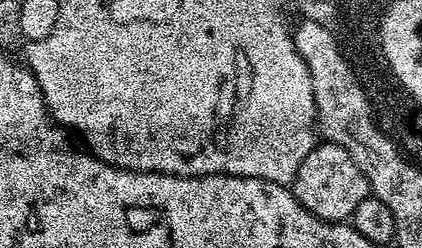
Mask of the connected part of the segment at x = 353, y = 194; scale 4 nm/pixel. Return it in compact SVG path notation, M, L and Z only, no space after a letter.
M328 142L318 143L311 150L311 154L303 158L303 166L299 166L291 187L293 197L308 212L315 214L319 220L334 222L348 221L355 206L359 206L359 202L363 202L363 198L371 194L367 178L363 178L359 166L351 162L351 154L347 154L343 146L335 146Z

